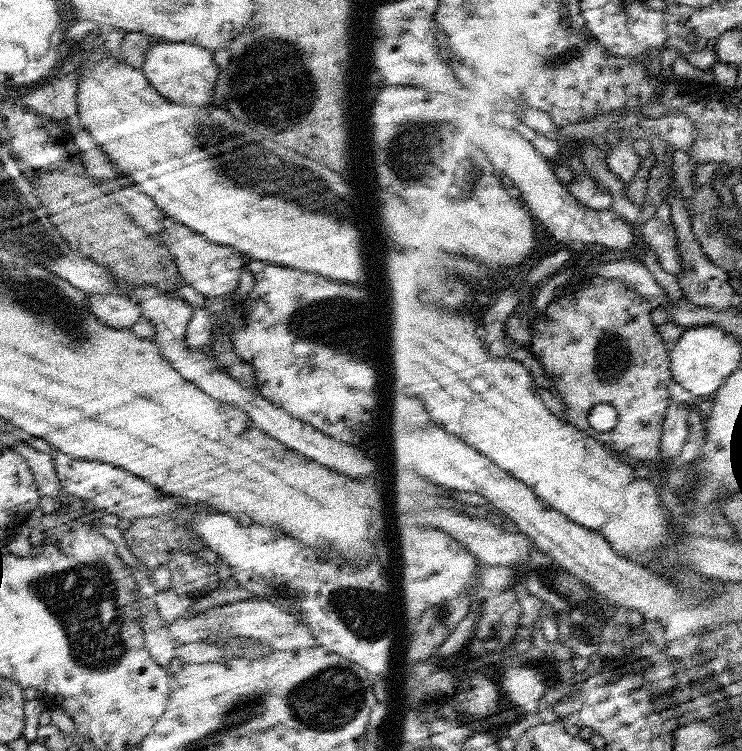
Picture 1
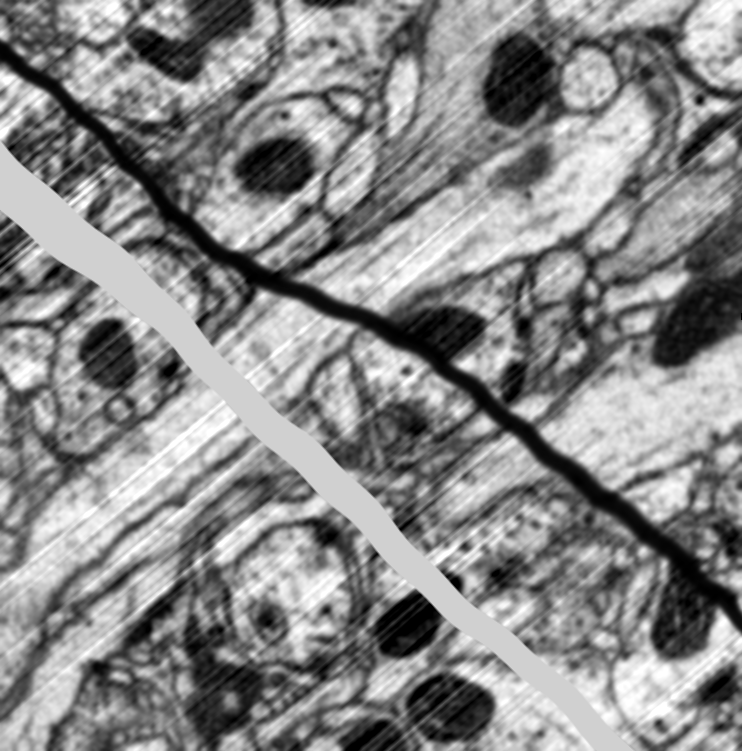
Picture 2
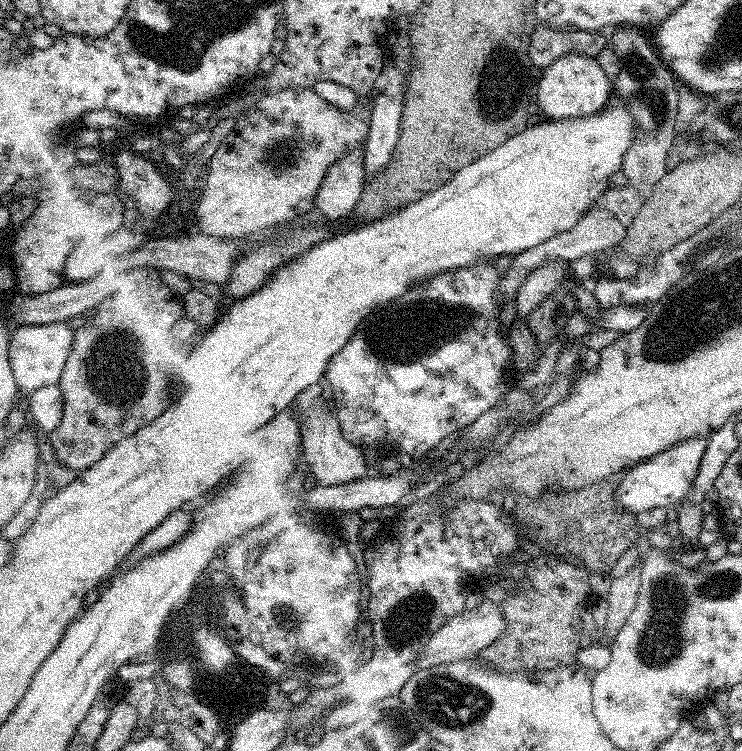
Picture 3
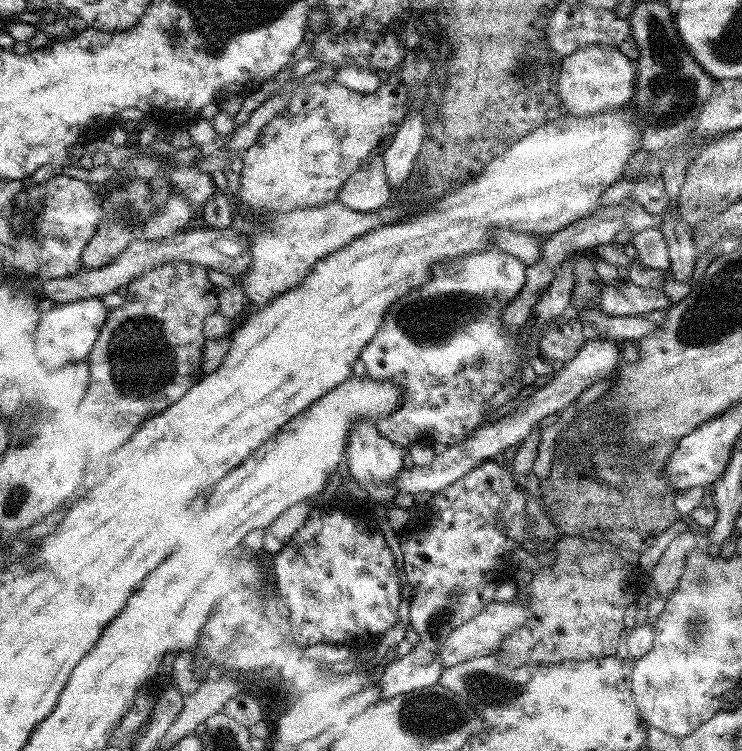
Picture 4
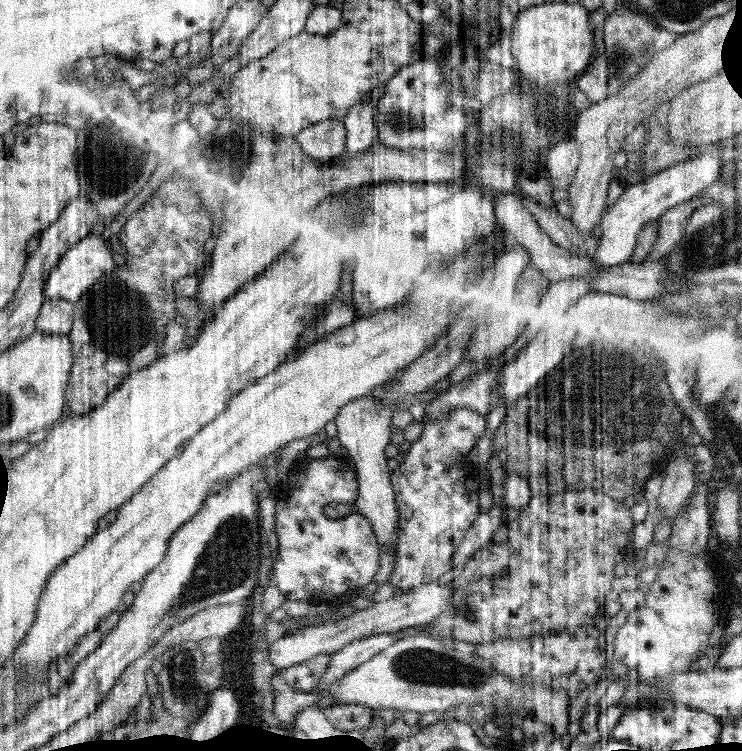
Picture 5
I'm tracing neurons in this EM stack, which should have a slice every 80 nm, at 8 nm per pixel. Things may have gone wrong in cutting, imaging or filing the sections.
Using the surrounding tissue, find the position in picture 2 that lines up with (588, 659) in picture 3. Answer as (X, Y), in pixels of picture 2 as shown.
(610, 643)

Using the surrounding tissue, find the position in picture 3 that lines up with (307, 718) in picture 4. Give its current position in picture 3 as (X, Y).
(261, 730)

